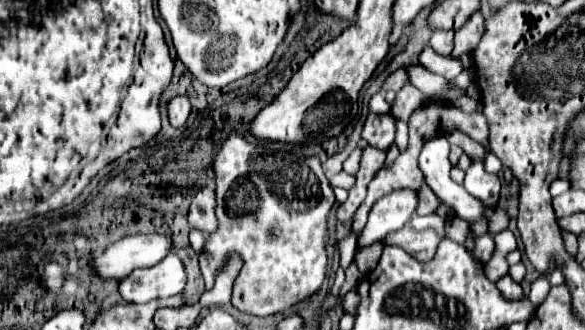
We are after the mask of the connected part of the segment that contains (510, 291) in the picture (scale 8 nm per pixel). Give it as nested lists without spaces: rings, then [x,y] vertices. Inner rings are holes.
[[[505,275],[503,279],[497,281],[499,291],[507,297],[507,299],[521,299],[523,297],[523,289],[519,283],[515,283],[513,279],[509,279],[509,275]]]

